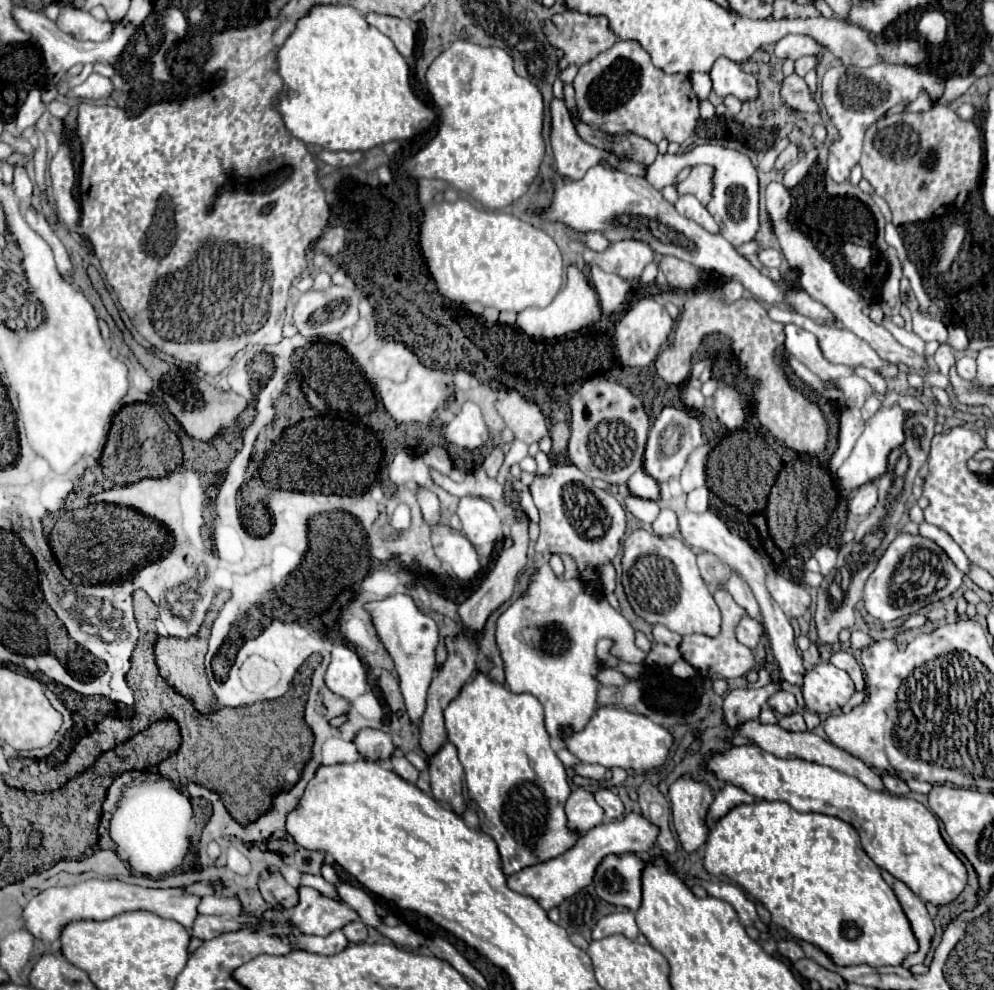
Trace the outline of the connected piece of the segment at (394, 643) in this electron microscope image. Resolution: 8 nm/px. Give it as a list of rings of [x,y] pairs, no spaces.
[[[394,594],[384,600],[366,602],[364,610],[370,614],[376,636],[380,638],[382,646],[386,648],[386,652],[390,654],[390,658],[396,666],[396,672],[400,676],[400,692],[404,696],[404,704],[406,704],[410,722],[414,726],[420,726],[420,718],[426,708],[426,692],[428,692],[434,672],[438,670],[438,666],[436,666],[438,626],[428,614],[424,614],[416,606],[416,602],[408,594]]]

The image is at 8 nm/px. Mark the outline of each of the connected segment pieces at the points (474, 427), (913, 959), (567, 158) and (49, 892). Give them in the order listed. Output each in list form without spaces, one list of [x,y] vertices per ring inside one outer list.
[[[464,402],[462,410],[446,424],[444,436],[446,440],[460,440],[458,444],[468,450],[482,446],[488,440],[488,430],[480,408],[474,402]]]
[[[882,870],[882,876],[892,886],[894,894],[896,894],[896,898],[898,898],[898,902],[900,902],[900,906],[902,906],[902,910],[904,910],[910,926],[912,926],[912,932],[918,940],[918,946],[920,946],[918,952],[908,956],[908,960],[904,960],[904,964],[902,964],[904,968],[910,968],[914,964],[924,962],[926,954],[930,952],[930,944],[932,944],[932,936],[934,936],[934,924],[932,924],[932,918],[930,918],[924,902],[904,882],[900,882],[898,878],[894,878],[892,874],[888,874],[884,870]]]
[[[556,96],[552,98],[552,102],[550,102],[550,116],[552,116],[550,144],[552,144],[552,150],[554,150],[556,170],[558,170],[560,176],[568,176],[568,178],[572,178],[572,180],[580,180],[580,178],[588,172],[588,168],[596,166],[602,158],[608,158],[608,162],[610,162],[612,166],[616,166],[616,168],[620,168],[620,170],[624,170],[624,172],[628,172],[628,174],[644,176],[644,172],[646,172],[646,166],[644,166],[644,164],[620,160],[620,158],[612,156],[612,154],[608,154],[608,152],[604,152],[604,150],[598,150],[598,148],[592,148],[592,144],[584,142],[584,140],[578,136],[578,132],[574,130],[574,124],[572,124],[572,120],[570,120],[570,112],[568,112],[566,102],[564,102],[562,98],[556,98]]]
[[[86,880],[74,886],[66,888],[46,888],[38,896],[34,896],[22,910],[22,920],[24,928],[44,944],[50,944],[58,940],[62,928],[72,922],[72,920],[108,920],[112,916],[118,916],[122,912],[130,910],[148,910],[160,918],[176,920],[184,928],[190,928],[194,918],[196,918],[196,906],[200,898],[184,892],[182,888],[168,888],[168,890],[158,890],[158,888],[142,888],[118,880]]]

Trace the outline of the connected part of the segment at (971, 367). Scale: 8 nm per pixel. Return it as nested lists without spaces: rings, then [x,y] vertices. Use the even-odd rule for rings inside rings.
[[[968,354],[960,356],[956,360],[956,372],[958,372],[960,378],[964,378],[968,382],[974,382],[974,376],[976,376],[976,360],[972,356],[968,356]]]

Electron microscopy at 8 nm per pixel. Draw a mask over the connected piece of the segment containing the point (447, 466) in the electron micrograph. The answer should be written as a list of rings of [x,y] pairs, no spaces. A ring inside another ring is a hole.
[[[432,446],[430,450],[426,450],[424,456],[422,456],[422,460],[430,468],[434,468],[434,470],[438,470],[442,474],[450,474],[450,470],[452,470],[452,460],[450,460],[446,448],[442,448],[442,446]]]

